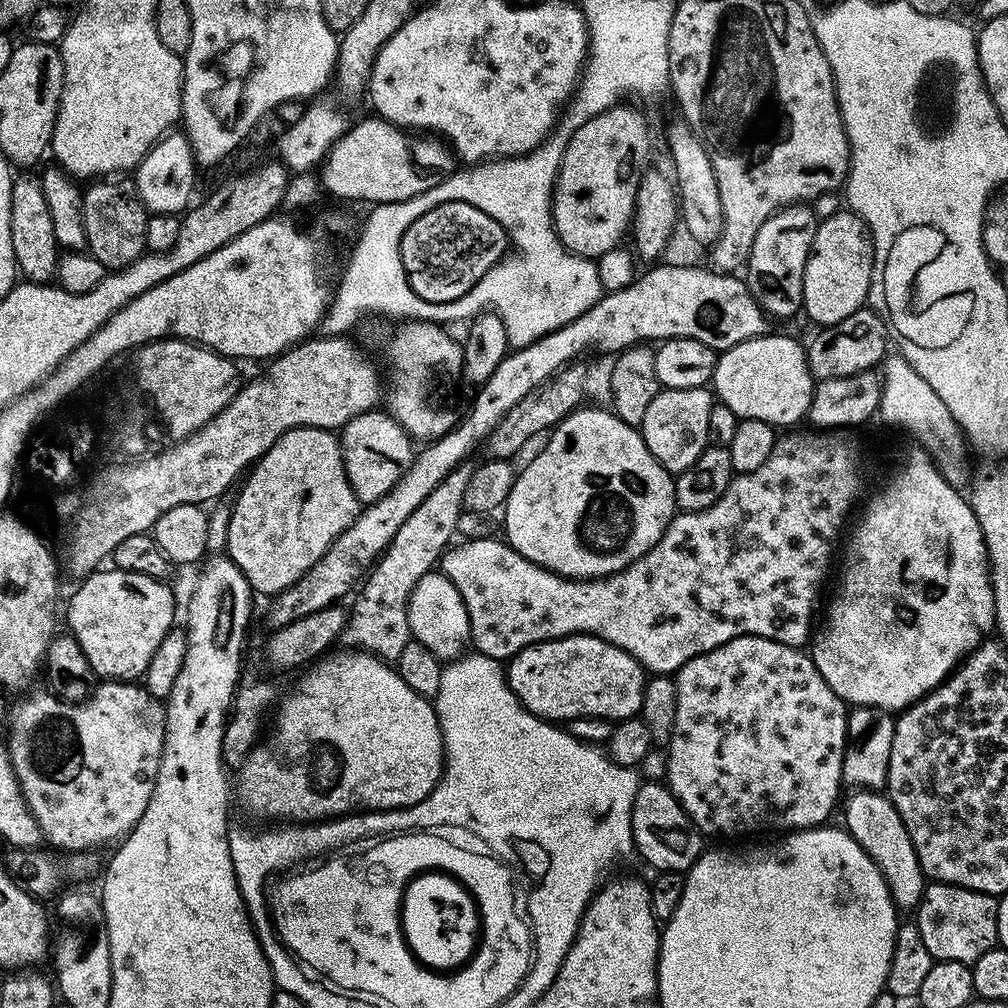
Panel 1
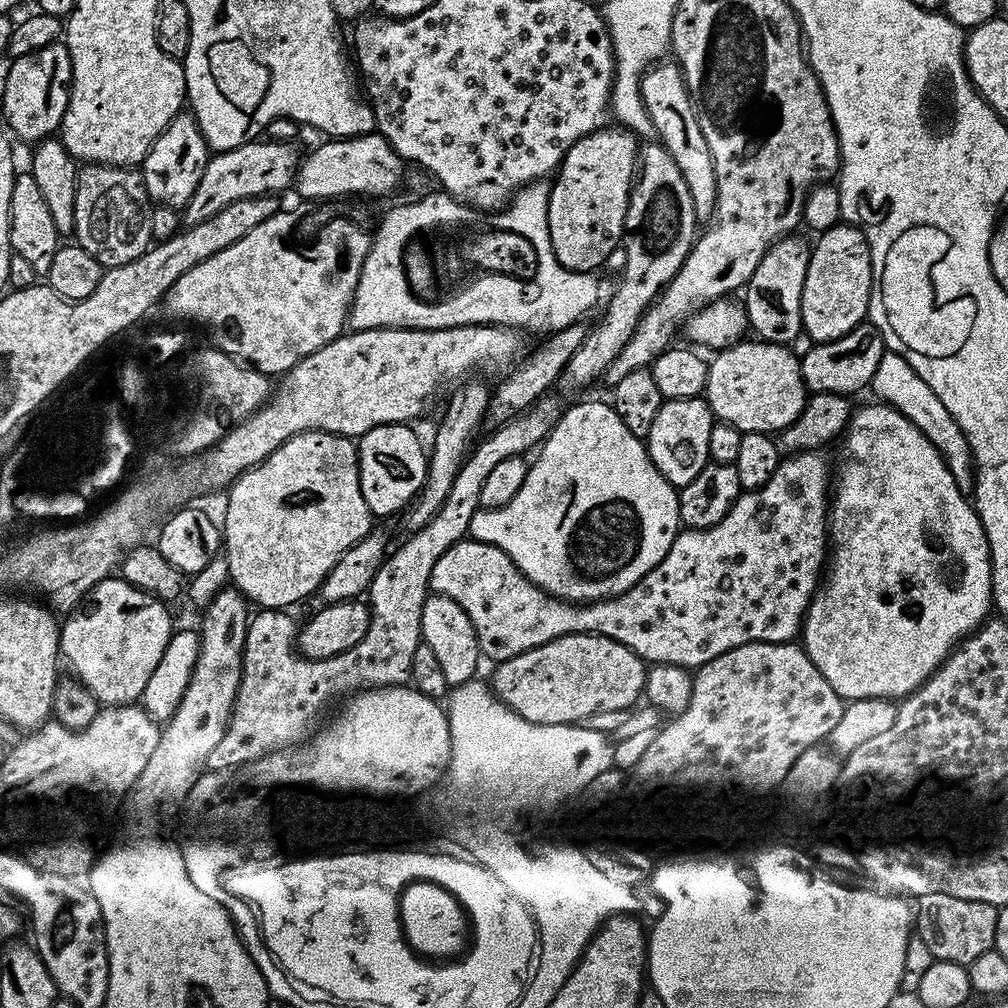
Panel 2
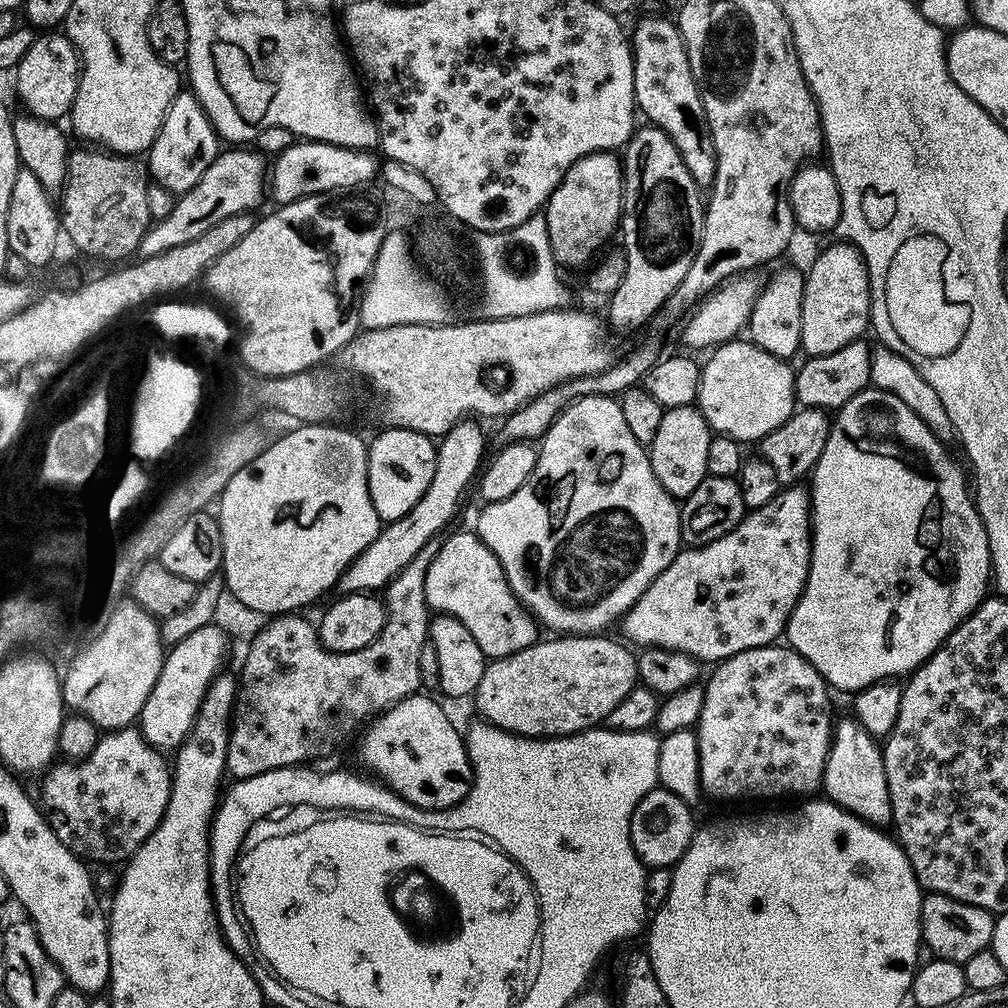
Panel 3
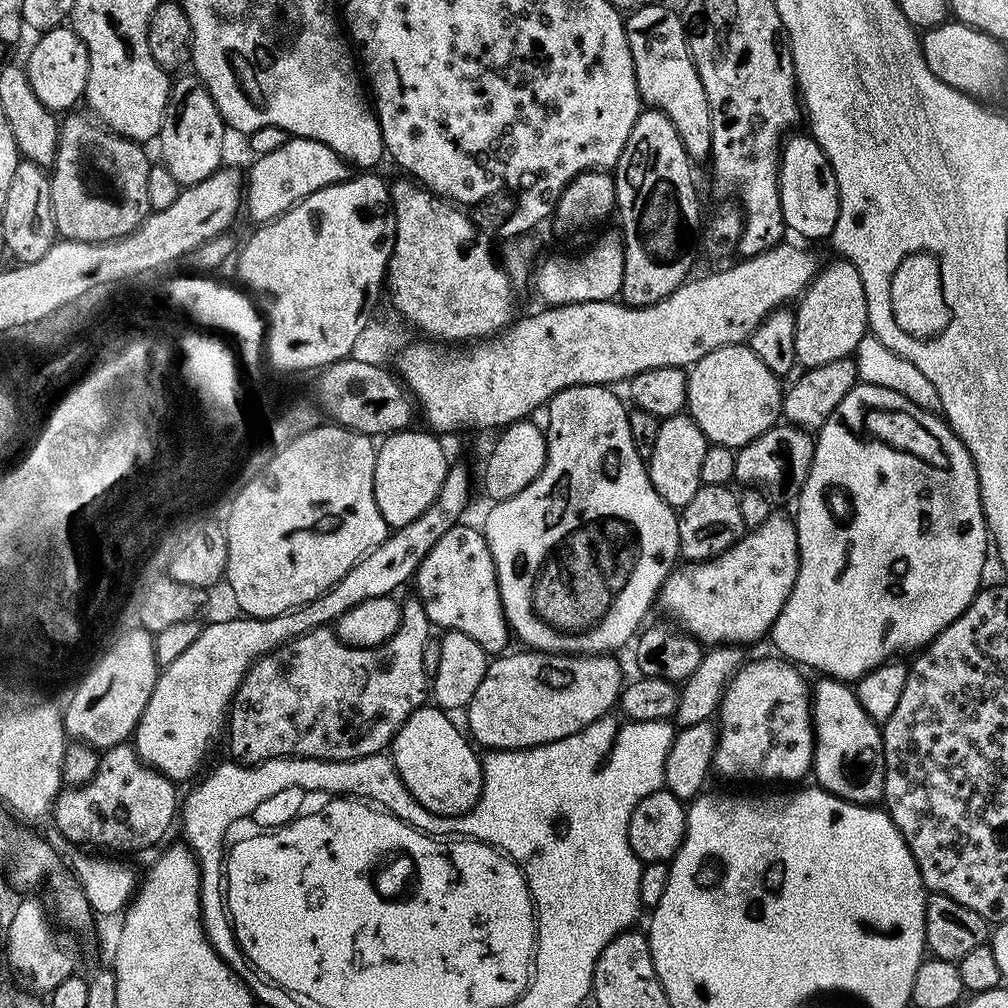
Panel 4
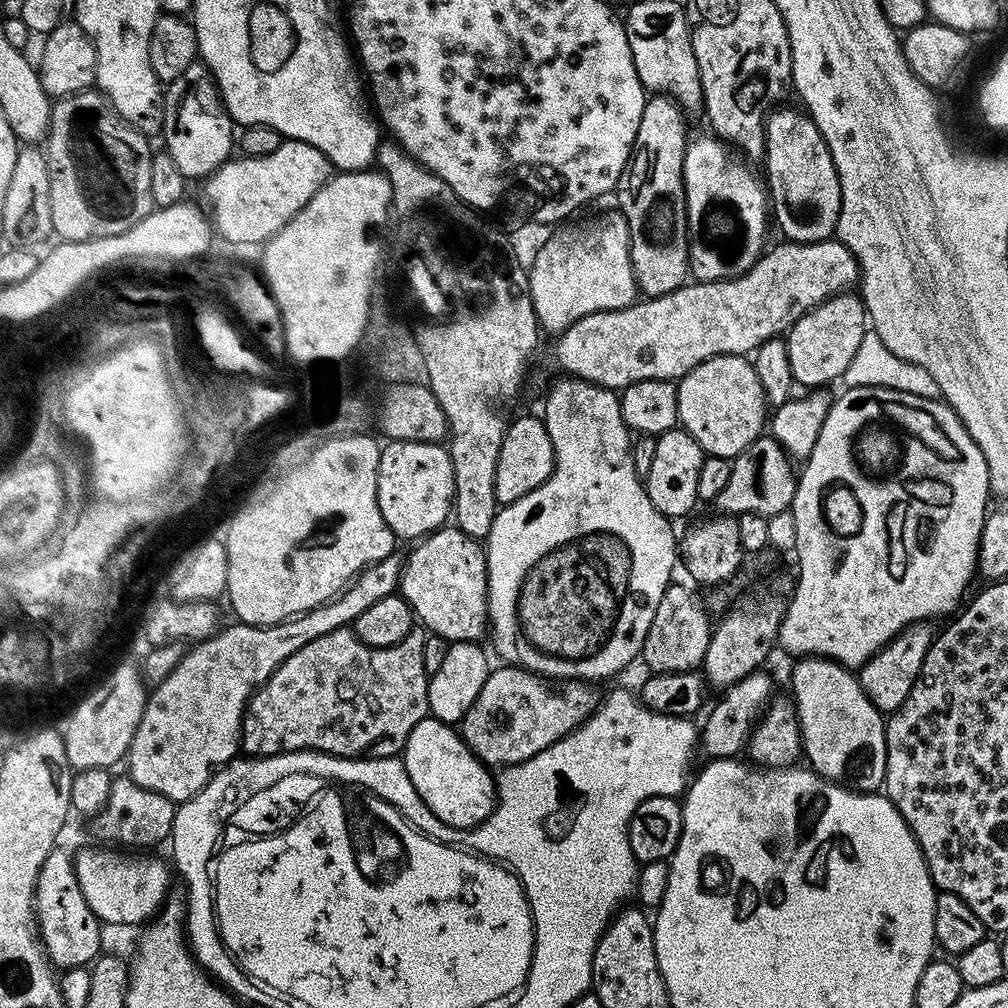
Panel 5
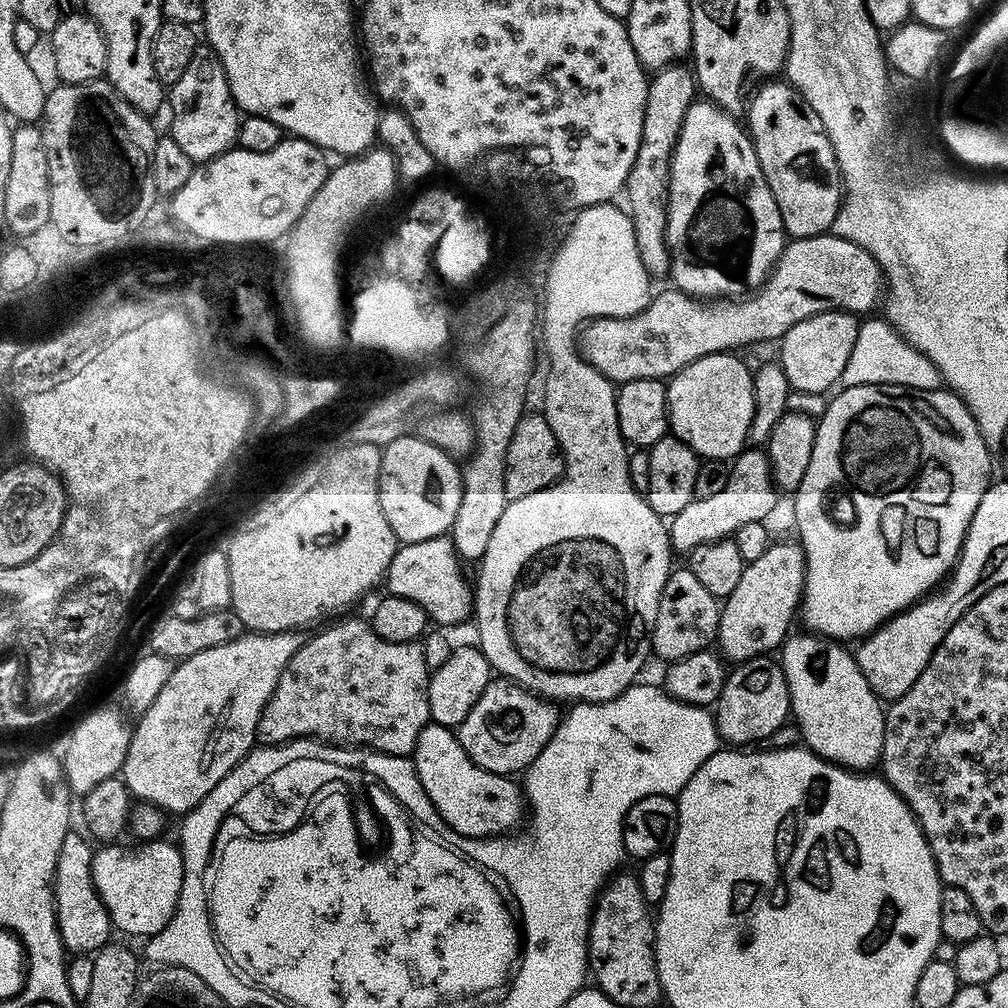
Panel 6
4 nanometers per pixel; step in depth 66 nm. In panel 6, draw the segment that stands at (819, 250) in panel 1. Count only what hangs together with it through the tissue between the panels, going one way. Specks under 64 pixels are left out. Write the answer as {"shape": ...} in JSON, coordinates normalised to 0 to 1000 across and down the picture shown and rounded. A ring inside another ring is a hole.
{"shape":[[[816,310],[784,323],[781,331],[774,334],[772,338],[772,344],[774,344],[772,360],[780,371],[783,386],[790,388],[791,385],[794,389],[817,389],[825,384],[828,386],[834,380],[839,359],[843,359],[843,347],[847,347],[847,339],[851,339],[853,322],[854,318],[846,311]]]}

